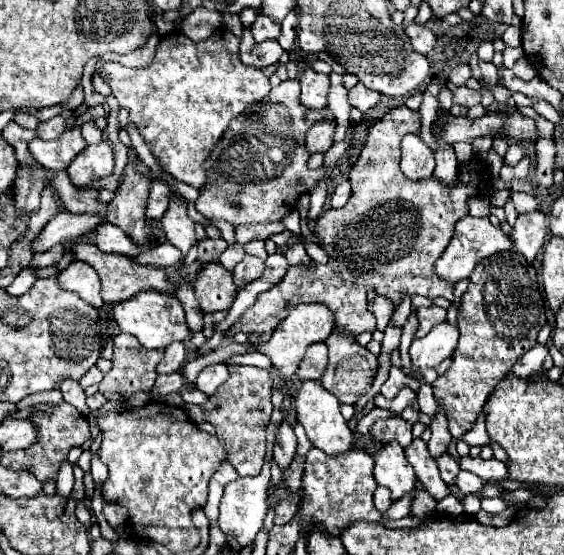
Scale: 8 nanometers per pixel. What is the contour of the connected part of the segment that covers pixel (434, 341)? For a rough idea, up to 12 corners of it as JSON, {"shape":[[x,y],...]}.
{"shape":[[442,322],[410,346],[414,368],[436,368],[458,346],[458,328]]}

